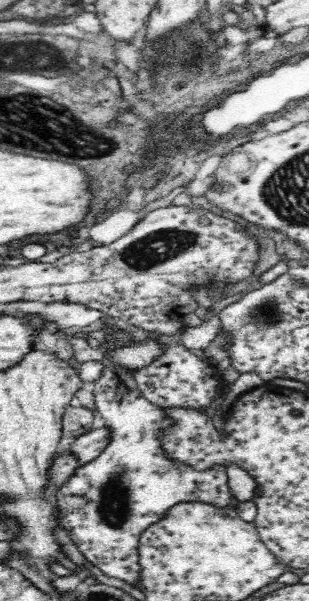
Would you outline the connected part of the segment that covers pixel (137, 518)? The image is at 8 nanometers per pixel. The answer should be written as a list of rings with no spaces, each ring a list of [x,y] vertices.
[[[104,360],[104,370],[99,379],[90,385],[96,403],[96,409],[106,419],[106,425],[112,431],[107,447],[89,463],[80,465],[75,474],[55,492],[57,506],[61,510],[60,523],[66,529],[69,538],[89,563],[97,565],[109,577],[123,579],[131,585],[139,585],[139,537],[147,527],[159,521],[171,507],[184,502],[205,502],[219,508],[235,504],[229,492],[225,466],[215,466],[207,471],[195,471],[189,466],[179,464],[163,452],[159,444],[159,429],[169,427],[171,422],[159,406],[151,403],[138,388],[133,370]]]

